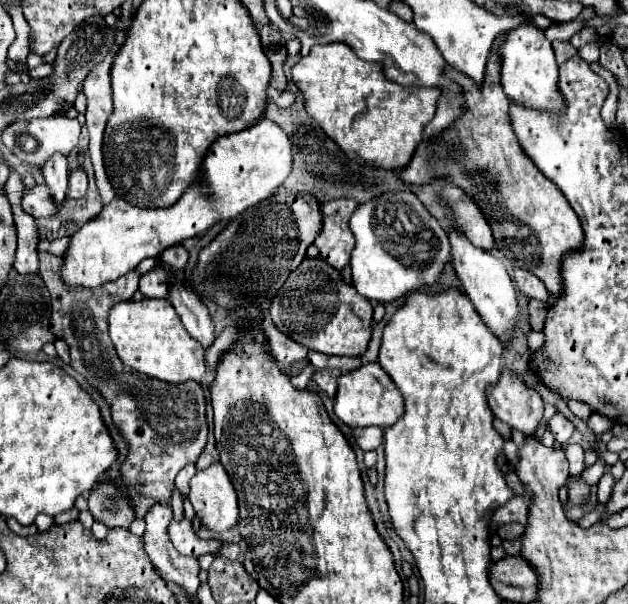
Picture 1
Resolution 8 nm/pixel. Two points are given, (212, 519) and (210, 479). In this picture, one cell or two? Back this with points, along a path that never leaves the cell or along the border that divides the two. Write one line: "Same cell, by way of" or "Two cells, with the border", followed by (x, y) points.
Same cell, by way of (209, 499)

